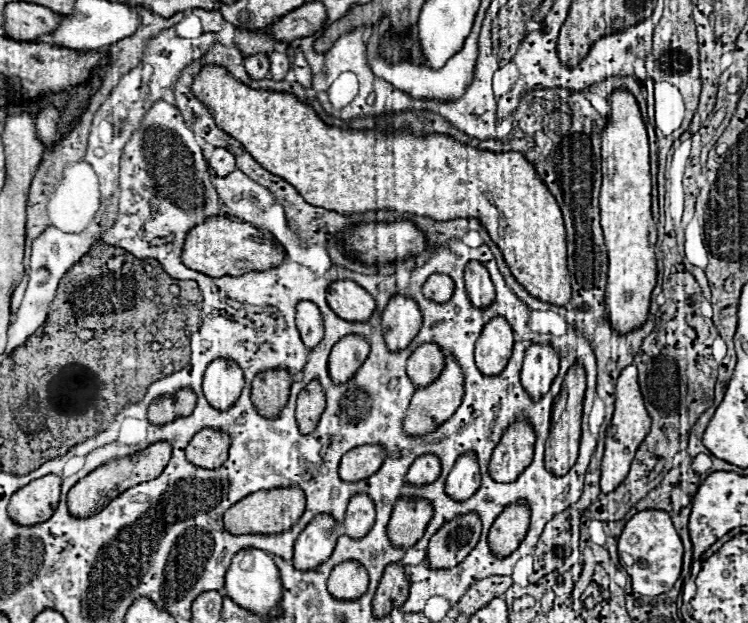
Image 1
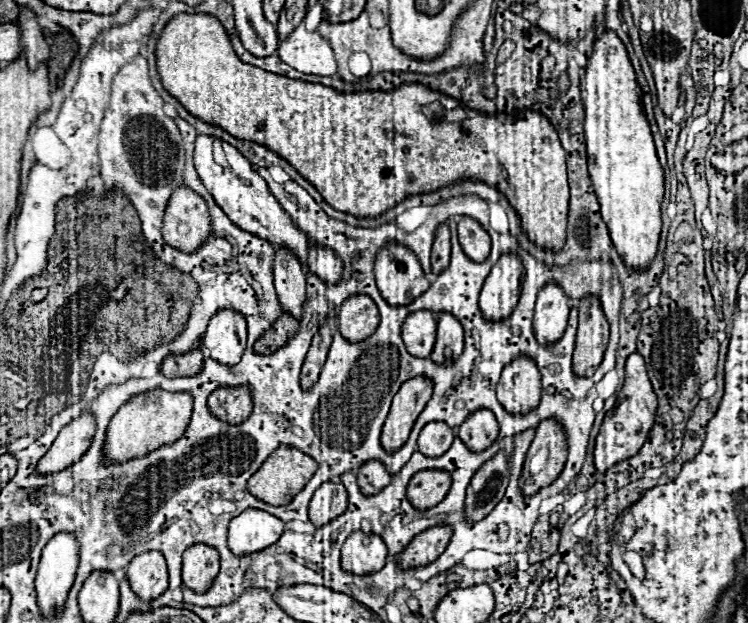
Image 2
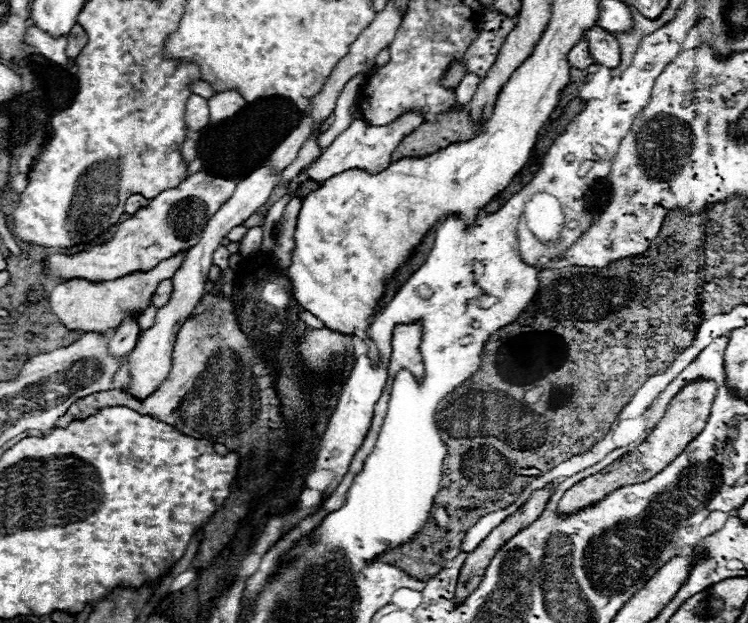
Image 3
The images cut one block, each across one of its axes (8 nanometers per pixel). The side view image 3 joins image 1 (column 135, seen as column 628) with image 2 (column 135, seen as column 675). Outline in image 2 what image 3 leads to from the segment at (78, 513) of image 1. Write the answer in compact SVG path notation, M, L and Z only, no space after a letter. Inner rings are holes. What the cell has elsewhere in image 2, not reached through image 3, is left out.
M152 390L146 394L138 394L128 404L124 404L110 420L102 456L110 464L122 464L124 460L148 456L148 452L154 452L156 448L172 444L172 440L178 440L188 428L190 416L192 416L192 396L188 392Z

